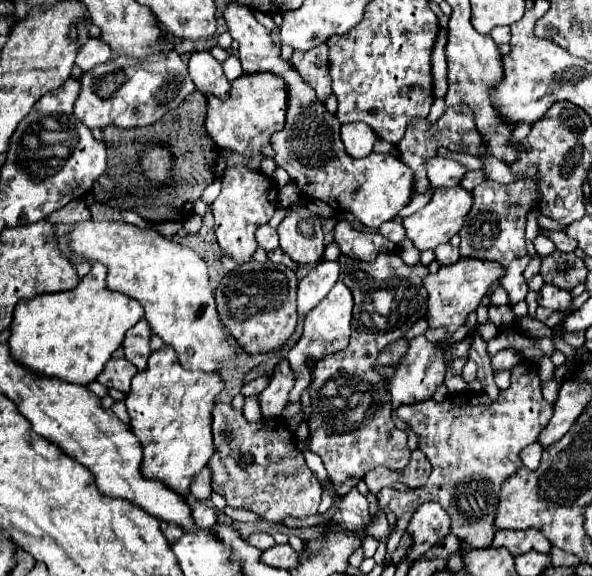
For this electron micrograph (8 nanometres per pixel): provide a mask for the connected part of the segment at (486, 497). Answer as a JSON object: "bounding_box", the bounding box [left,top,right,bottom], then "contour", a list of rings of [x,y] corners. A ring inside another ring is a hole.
{"bounding_box":[379,362,553,556],"contour":[[[529,362],[519,364],[511,372],[511,386],[503,390],[497,400],[487,398],[483,392],[467,392],[447,396],[443,402],[429,400],[421,402],[419,406],[401,406],[401,410],[395,414],[401,422],[409,424],[415,434],[419,434],[421,448],[433,470],[427,484],[417,490],[383,490],[379,494],[381,508],[385,510],[393,530],[387,542],[389,556],[397,548],[413,510],[431,500],[445,506],[451,516],[451,530],[461,542],[469,544],[471,548],[491,546],[501,486],[523,466],[519,458],[521,450],[537,440],[537,434],[547,426],[553,414],[553,406],[541,396],[537,368]]]}

